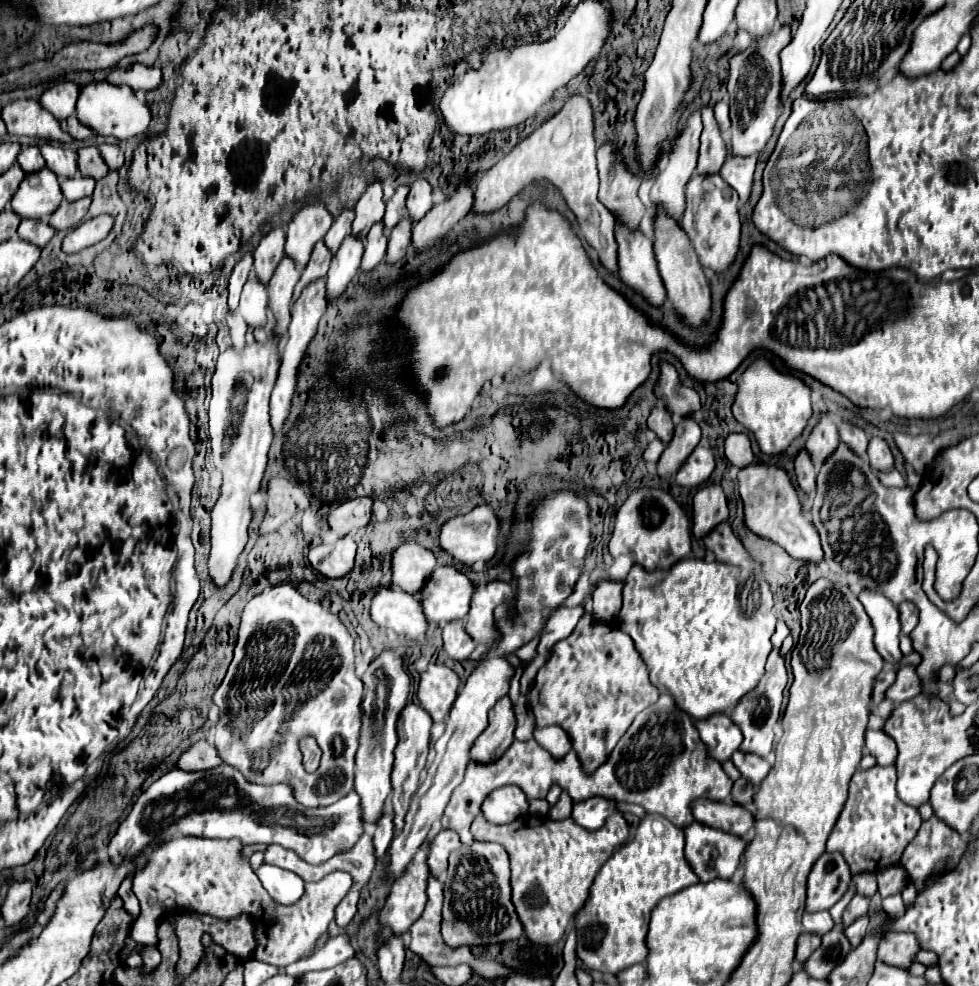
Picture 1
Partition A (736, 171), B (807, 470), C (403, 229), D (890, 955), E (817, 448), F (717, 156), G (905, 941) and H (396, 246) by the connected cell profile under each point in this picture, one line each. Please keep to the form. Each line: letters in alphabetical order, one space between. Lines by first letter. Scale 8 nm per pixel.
A
B
C H
D G
E
F

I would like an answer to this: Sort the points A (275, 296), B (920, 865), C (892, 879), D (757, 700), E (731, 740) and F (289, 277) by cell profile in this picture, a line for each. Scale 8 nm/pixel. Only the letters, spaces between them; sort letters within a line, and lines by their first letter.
A F
B
C
D
E

